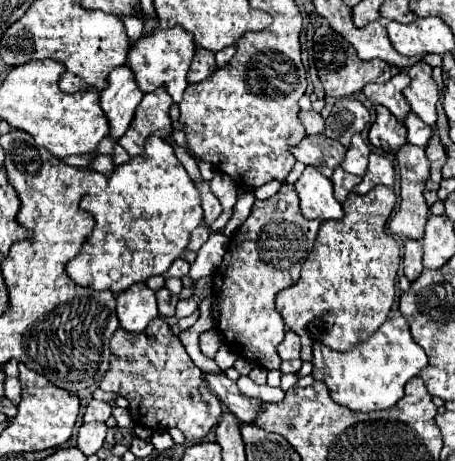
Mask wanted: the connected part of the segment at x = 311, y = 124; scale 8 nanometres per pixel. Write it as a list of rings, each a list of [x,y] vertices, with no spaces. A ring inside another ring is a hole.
[[[301,111],[299,119],[301,119],[307,135],[319,135],[319,133],[323,133],[323,117],[321,117],[321,113]]]

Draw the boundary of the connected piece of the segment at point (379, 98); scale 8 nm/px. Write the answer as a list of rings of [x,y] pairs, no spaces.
[[[389,81],[381,83],[381,85],[367,83],[363,87],[363,93],[373,104],[383,105],[389,109],[399,121],[403,121],[405,115],[409,113],[409,105],[407,105],[403,93],[397,91]]]

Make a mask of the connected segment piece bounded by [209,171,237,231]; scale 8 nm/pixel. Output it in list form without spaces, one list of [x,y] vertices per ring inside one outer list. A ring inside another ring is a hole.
[[[217,171],[209,185],[211,185],[213,195],[219,199],[221,207],[223,207],[223,213],[211,225],[211,231],[221,231],[227,225],[227,221],[231,219],[231,215],[233,215],[233,207],[237,203],[237,183],[233,183],[233,179],[229,179],[229,175],[221,175]]]

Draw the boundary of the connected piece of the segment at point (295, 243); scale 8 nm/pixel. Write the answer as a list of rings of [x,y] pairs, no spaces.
[[[285,183],[277,195],[265,201],[255,201],[247,221],[233,233],[229,249],[213,275],[213,297],[219,303],[219,331],[223,333],[225,345],[229,345],[239,357],[245,357],[265,369],[279,369],[281,359],[277,355],[277,345],[283,341],[285,323],[275,309],[275,295],[299,279],[301,265],[313,249],[319,225],[321,221],[305,219],[301,215],[295,187]]]

